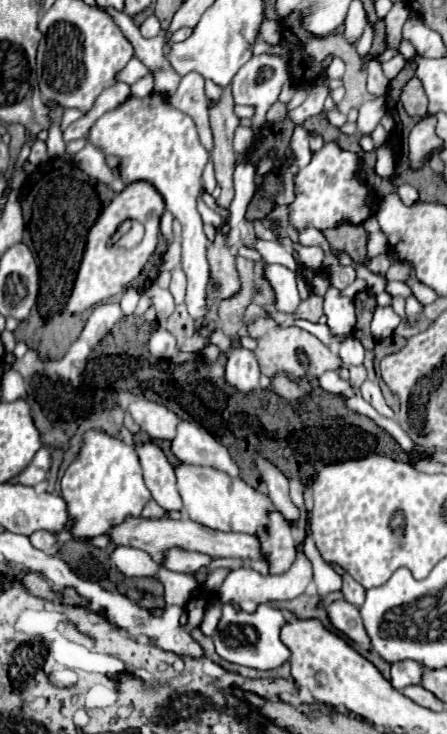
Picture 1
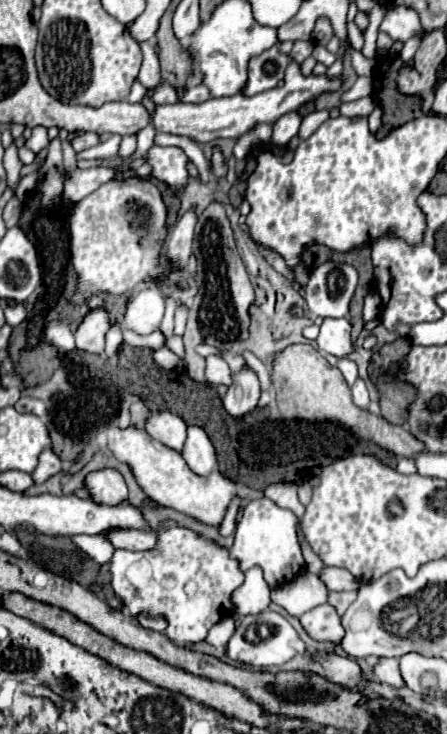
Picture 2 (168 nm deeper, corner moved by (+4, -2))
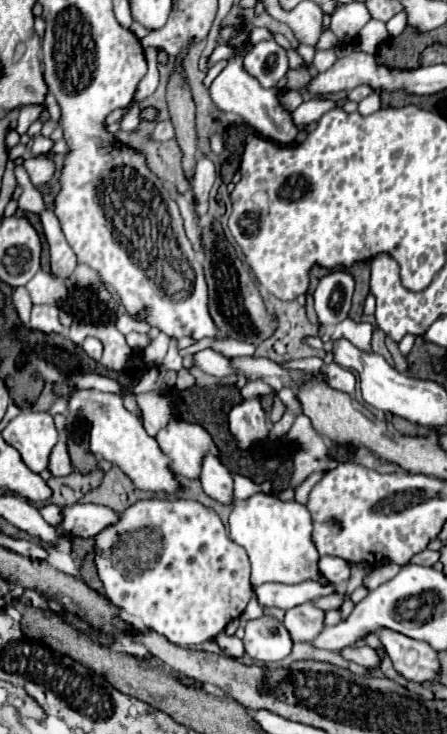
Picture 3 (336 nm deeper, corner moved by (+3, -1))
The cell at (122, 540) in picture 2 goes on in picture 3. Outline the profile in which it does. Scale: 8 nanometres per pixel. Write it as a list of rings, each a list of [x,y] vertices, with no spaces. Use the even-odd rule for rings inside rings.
[[[73,504],[65,508],[63,514],[65,520],[61,526],[73,536],[81,538],[97,536],[101,530],[105,530],[105,526],[113,526],[113,522],[117,522],[119,518],[117,512],[97,504]]]

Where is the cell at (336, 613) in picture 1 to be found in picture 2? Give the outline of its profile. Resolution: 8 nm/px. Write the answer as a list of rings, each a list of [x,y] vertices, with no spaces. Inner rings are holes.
[[[328,603],[318,605],[304,615],[300,615],[300,623],[304,631],[316,641],[332,641],[338,643],[344,637],[344,627],[340,623],[340,615]]]

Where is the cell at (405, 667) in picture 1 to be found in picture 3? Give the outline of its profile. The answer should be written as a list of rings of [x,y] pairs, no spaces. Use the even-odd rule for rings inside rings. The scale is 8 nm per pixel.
[[[367,644],[361,646],[361,648],[345,648],[341,654],[343,654],[343,658],[353,660],[353,662],[357,662],[363,668],[369,668],[369,670],[381,666],[381,658],[379,658],[377,650],[371,648],[371,646],[367,646]]]

